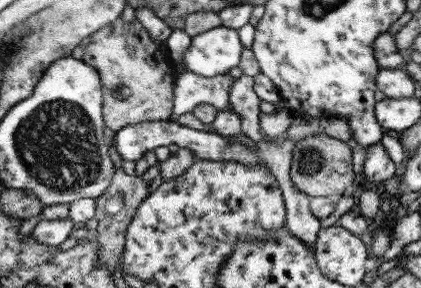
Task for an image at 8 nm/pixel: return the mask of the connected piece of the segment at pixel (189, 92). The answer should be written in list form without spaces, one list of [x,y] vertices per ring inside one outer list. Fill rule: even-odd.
[[[184,71],[175,84],[176,109],[172,121],[192,113],[203,103],[216,105],[220,110],[230,108],[234,83],[236,80],[233,81],[229,73],[210,78],[194,71]]]

